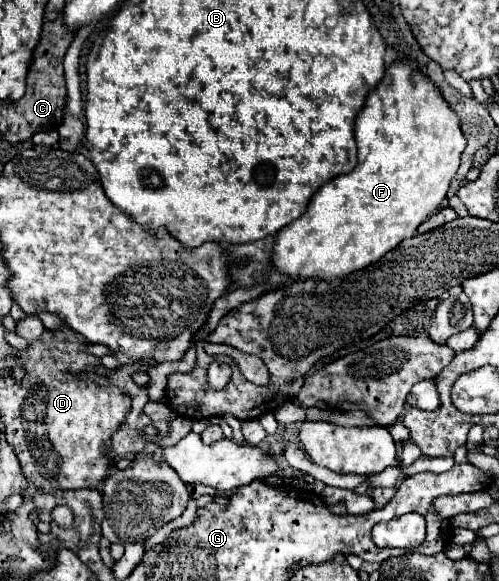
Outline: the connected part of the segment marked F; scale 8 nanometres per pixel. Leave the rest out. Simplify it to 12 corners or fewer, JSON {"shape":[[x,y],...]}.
{"shape":[[407,62],[355,118],[349,174],[275,236],[273,266],[335,280],[439,210],[465,150]]}

